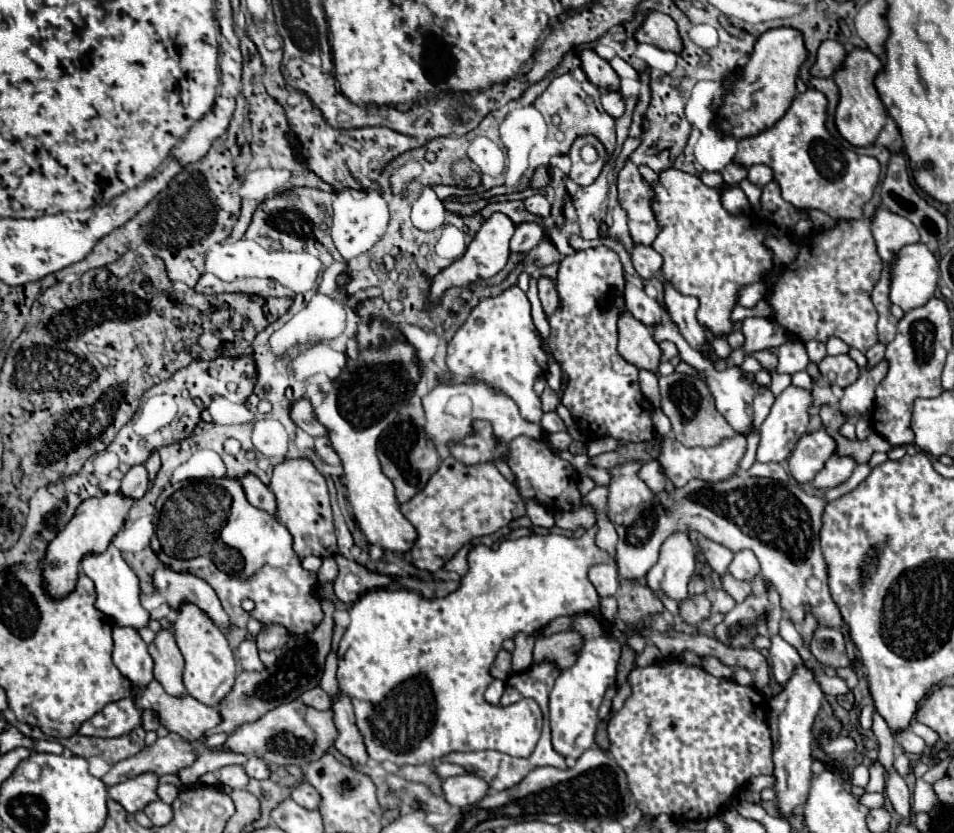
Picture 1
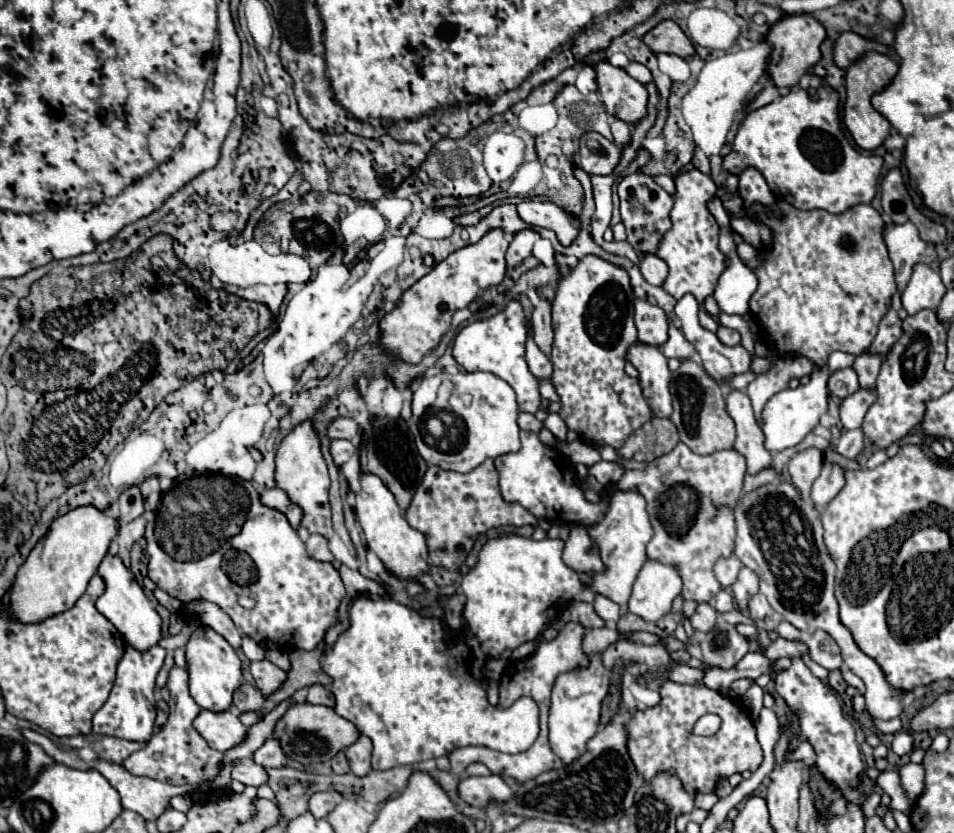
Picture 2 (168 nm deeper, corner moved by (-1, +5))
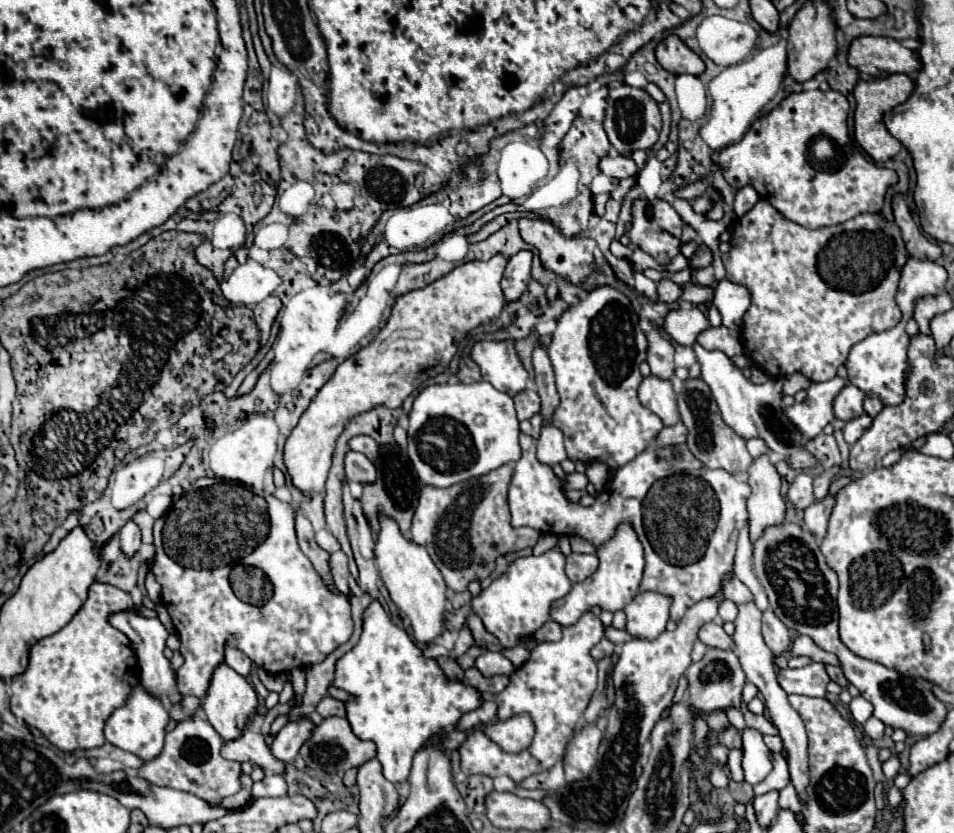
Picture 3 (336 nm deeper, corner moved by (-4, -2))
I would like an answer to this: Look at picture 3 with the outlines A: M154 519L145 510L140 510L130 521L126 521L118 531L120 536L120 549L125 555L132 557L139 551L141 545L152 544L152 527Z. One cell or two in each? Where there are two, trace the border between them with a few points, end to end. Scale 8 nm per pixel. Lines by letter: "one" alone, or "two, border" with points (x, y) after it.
A: two, border (133, 518), (140, 530), (143, 542)

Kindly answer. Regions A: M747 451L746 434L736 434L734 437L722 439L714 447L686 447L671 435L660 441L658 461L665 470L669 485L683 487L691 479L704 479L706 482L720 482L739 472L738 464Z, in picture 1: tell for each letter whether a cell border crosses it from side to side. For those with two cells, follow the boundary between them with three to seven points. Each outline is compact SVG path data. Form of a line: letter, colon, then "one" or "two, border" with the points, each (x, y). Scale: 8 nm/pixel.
A: one

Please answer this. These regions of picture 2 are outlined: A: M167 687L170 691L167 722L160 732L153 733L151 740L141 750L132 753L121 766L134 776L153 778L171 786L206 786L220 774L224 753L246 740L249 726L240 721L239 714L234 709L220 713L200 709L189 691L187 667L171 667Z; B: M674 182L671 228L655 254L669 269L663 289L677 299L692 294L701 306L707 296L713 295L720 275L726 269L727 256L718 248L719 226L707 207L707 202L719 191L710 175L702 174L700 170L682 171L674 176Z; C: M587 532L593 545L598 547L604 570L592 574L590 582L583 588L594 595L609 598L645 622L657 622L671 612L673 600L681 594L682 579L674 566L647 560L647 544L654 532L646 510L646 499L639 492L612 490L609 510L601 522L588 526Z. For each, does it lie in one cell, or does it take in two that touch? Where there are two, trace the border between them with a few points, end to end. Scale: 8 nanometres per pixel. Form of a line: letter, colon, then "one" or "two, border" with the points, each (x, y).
A: two, border (201, 709), (193, 720), (192, 725), (214, 749), (223, 753)
B: one
C: two, border (647, 560), (641, 566), (633, 581), (625, 607)

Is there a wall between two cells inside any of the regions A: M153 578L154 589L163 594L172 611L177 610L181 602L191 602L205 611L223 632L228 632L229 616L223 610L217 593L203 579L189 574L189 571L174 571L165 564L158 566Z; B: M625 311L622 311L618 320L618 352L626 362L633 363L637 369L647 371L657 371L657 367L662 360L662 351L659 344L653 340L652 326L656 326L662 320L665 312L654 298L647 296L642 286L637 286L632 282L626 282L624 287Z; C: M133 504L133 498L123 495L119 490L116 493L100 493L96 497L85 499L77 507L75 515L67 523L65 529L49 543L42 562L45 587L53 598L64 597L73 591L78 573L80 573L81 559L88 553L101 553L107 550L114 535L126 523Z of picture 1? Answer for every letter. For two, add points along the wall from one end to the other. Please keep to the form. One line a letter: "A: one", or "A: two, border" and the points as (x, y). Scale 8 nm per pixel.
A: one
B: two, border (626, 310), (634, 318), (638, 318), (646, 325), (651, 326)
C: one

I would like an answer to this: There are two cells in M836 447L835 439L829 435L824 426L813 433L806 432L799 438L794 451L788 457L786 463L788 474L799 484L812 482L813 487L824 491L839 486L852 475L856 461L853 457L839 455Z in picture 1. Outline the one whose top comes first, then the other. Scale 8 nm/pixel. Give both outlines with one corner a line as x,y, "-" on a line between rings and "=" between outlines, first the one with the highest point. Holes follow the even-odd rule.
822,426
813,433
799,438
794,451
788,457
788,474
799,484
812,482
815,475
825,466
827,459
836,452
837,443
=
834,452
821,471
812,479
812,485
824,491
837,487
849,479
854,467
856,467
856,461
853,457

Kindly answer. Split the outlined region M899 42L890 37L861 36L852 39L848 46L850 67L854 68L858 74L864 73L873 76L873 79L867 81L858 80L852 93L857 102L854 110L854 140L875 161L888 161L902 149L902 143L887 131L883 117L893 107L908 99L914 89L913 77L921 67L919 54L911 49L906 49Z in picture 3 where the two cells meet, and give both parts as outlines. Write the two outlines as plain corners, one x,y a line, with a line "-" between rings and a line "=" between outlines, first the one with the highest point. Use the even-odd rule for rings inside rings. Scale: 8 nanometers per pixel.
861,36
851,40
848,46
848,62
856,72
874,77
887,77
893,73
903,73
914,77
921,67
919,54
906,49
900,41
883,36
=
893,73
893,75
887,75
887,77
874,77
867,81
858,80
854,87
852,93
855,96
855,102
857,102
854,110
854,140
875,161
888,161
899,153
902,149
902,143
887,131
883,117
893,107
904,103
908,99
914,89
913,77
903,73

